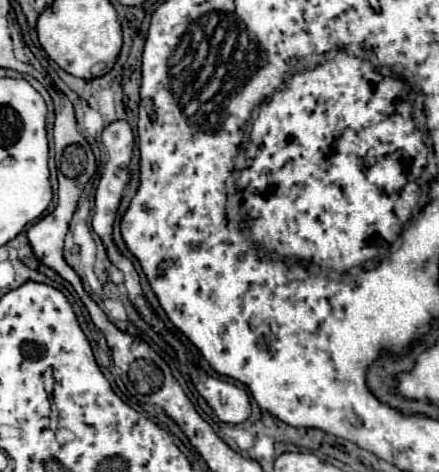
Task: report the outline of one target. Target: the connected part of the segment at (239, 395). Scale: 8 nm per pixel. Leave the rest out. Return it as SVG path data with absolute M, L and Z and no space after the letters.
M207 377L195 387L224 423L242 423L250 415L250 399L244 389L219 378Z

